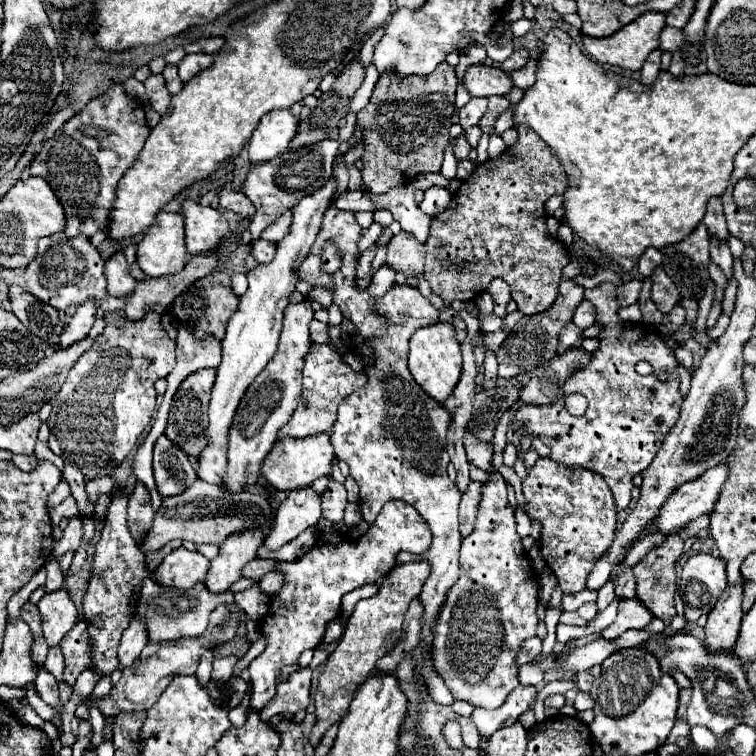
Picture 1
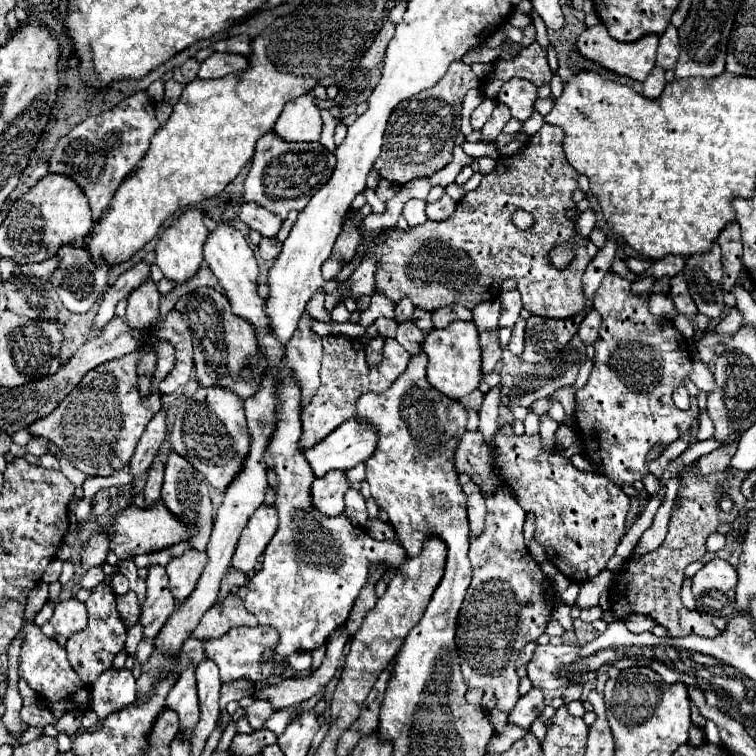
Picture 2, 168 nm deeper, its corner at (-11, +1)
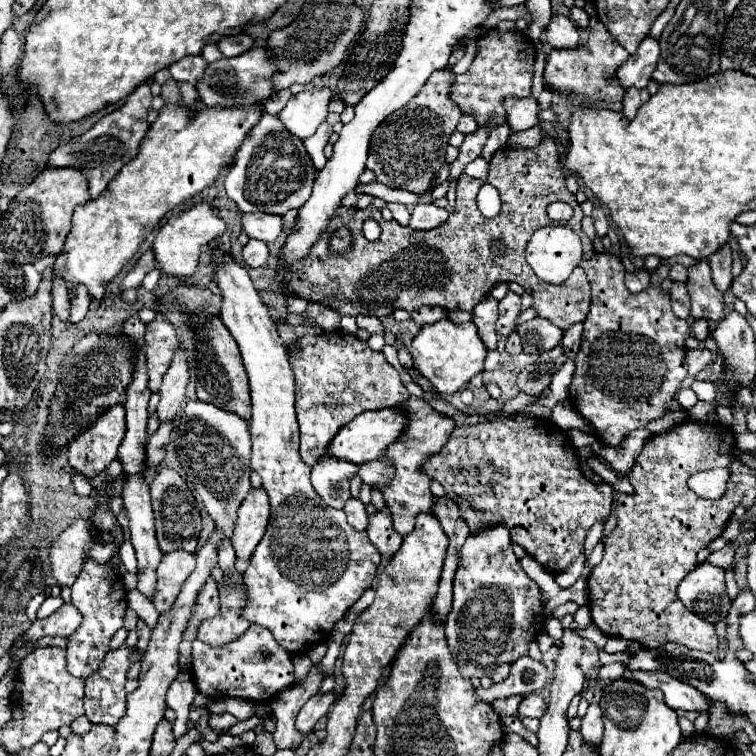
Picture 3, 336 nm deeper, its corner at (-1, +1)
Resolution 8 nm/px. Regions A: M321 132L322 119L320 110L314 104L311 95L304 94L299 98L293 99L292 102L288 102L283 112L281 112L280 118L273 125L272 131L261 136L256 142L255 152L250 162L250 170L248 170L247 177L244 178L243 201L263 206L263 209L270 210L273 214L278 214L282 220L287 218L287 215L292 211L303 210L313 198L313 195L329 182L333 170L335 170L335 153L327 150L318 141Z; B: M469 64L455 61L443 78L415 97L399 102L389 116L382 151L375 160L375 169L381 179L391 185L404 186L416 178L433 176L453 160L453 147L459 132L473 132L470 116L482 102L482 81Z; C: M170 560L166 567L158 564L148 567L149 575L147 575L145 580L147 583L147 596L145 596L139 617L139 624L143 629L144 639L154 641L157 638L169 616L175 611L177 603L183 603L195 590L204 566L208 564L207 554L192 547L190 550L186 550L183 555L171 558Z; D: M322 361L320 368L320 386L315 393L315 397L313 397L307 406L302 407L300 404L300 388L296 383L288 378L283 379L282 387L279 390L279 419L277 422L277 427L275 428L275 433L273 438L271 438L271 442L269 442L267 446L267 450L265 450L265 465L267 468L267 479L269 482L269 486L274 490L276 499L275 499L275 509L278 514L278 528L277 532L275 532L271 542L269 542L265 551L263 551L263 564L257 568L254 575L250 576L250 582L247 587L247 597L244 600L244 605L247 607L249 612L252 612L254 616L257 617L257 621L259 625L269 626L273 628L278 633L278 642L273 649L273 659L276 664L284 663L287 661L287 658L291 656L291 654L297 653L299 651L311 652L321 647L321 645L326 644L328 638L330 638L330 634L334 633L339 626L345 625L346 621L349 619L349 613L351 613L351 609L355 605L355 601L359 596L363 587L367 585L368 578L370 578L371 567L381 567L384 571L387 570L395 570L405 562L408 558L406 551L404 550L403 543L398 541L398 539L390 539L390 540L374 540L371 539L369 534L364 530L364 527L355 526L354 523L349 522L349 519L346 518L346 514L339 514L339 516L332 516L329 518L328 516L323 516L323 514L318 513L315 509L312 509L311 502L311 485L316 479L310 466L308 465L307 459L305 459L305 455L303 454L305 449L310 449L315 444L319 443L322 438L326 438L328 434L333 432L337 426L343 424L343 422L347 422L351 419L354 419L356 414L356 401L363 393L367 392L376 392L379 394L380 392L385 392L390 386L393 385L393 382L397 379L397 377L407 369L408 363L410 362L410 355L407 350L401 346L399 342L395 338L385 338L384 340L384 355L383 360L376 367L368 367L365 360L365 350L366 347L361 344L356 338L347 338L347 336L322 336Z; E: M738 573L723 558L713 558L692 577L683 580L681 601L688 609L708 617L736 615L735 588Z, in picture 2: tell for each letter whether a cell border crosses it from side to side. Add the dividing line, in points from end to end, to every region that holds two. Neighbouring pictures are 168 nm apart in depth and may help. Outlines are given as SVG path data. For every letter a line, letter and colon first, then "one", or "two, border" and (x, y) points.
A: two, border (271, 131), (287, 141), (317, 141)
B: two, border (480, 86), (473, 87), (462, 98), (463, 100), (460, 105), (460, 131)
C: two, border (166, 567), (168, 590), (178, 602)
D: two, border (302, 407), (299, 415), (301, 430), (297, 444), (303, 451)
E: two, border (692, 579), (691, 593), (694, 597), (695, 610)

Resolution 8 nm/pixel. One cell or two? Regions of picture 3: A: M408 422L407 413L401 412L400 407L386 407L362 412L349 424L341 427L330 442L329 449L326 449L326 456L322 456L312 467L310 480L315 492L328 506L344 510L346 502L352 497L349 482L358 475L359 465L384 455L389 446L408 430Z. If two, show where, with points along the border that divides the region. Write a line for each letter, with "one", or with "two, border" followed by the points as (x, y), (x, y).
A: two, border (326, 455), (342, 457), (358, 465)

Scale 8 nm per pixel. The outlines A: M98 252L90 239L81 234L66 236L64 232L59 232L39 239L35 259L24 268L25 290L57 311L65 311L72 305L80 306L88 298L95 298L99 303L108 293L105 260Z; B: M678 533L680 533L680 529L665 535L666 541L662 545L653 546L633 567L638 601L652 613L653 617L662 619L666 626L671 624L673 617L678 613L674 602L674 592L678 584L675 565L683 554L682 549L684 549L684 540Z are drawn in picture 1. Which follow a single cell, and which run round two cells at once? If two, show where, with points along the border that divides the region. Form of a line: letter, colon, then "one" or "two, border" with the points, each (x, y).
A: one
B: one

